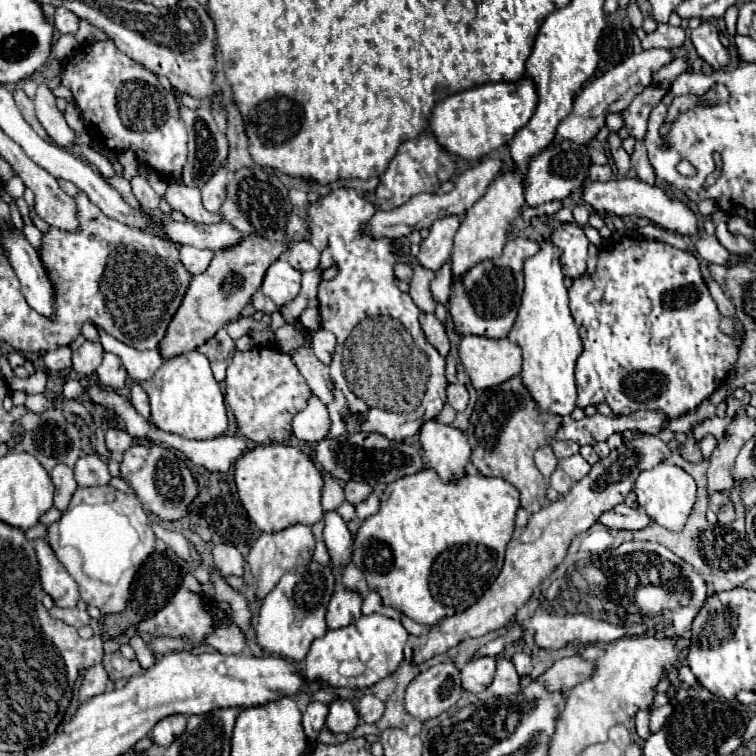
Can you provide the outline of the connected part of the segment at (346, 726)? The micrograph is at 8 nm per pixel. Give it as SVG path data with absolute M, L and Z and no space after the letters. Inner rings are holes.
M337 699L329 705L329 715L327 715L327 729L333 733L351 733L357 727L359 715L353 707L351 701L347 699Z

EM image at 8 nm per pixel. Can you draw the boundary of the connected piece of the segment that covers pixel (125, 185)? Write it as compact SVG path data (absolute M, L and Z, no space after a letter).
M113 177L113 179L107 179L121 195L123 195L123 199L131 205L131 207L139 207L139 203L137 203L137 199L133 197L133 193L131 193L131 185L129 185L129 181L125 181L123 177Z

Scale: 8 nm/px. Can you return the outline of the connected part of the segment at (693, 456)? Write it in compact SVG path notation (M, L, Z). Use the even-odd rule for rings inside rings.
M687 439L685 443L683 443L683 449L679 451L687 461L691 461L691 463L699 463L701 459L703 459L703 455L701 455L701 451L699 451L699 445L695 443L695 441L691 441L691 439Z

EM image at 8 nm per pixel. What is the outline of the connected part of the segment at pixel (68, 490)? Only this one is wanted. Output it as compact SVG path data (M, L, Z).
M57 465L51 473L51 479L55 483L55 507L65 511L69 507L69 501L73 497L73 493L77 491L77 481L75 481L75 473L71 467L67 465Z

